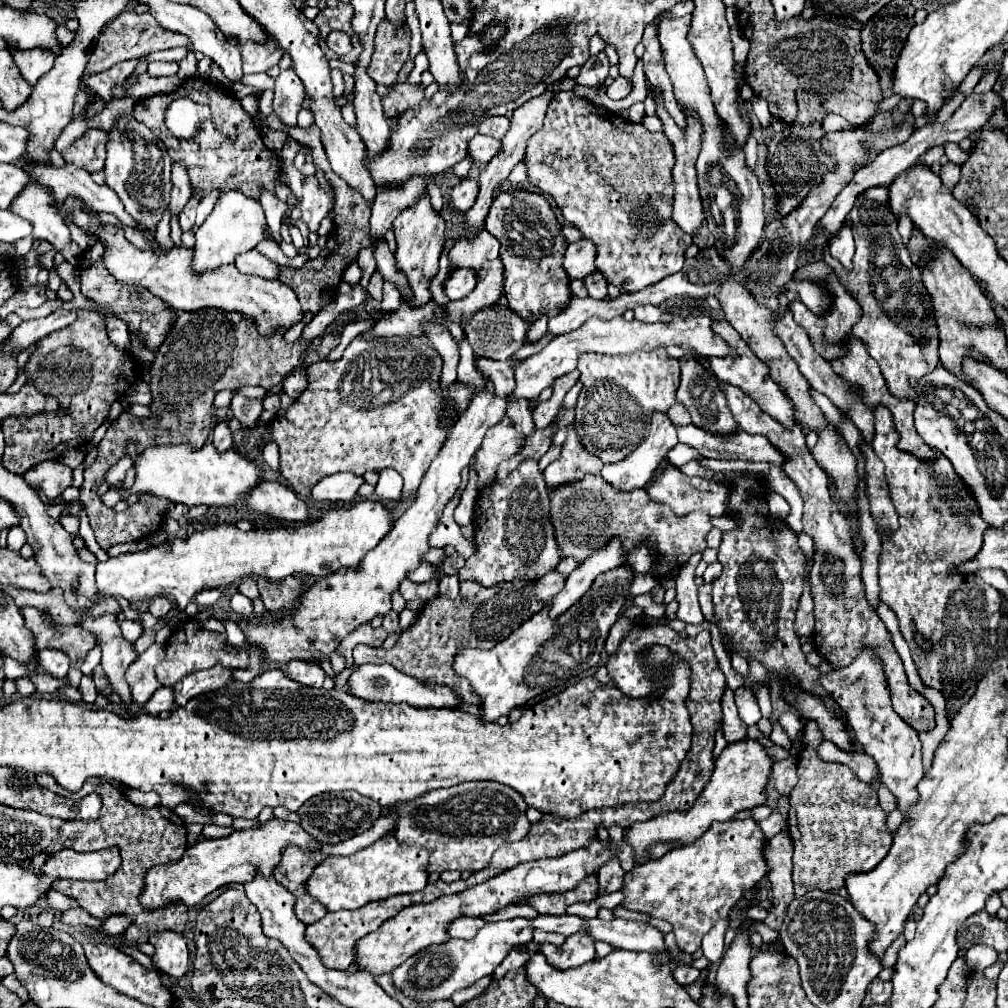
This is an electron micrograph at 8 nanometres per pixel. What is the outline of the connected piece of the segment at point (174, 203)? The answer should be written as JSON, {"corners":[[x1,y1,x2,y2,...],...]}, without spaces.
{"corners":[[173,162,171,184,173,184,173,190,171,190,171,204,169,206,171,206,173,214,179,214,193,194,191,182,187,176,187,166,183,162]]}

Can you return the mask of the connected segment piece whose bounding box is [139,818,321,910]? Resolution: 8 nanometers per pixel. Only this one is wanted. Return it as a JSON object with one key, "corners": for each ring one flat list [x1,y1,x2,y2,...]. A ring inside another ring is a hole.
{"corners":[[277,818,253,830,237,830,225,838,201,840,189,846,181,860,165,864,165,866,153,866,151,872,147,872,147,876,143,878,145,886,139,900,145,910,157,910,171,902,195,906,207,894,211,894,213,890,225,884,235,884,235,882,243,884,251,880,257,872,261,872,263,876,271,876,275,866,279,864,283,850,289,844,297,844,305,852,321,852,321,842,313,840,313,836,309,836,299,824,277,820]]}

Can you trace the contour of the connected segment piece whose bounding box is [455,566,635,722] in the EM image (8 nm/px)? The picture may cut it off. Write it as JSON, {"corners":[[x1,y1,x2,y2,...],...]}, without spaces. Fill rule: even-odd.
{"corners":[[619,566,611,572,599,574,595,578,595,584,587,592,587,596,583,596,583,600,579,600,579,604,575,604,567,612,563,612,563,616,557,616,557,620,551,620,547,606,545,606,535,616,531,616,531,620,523,622,507,640,499,642,493,650,473,650,473,648,469,648,469,650,459,652,455,656,455,672,459,676,467,678,471,682,471,686,475,688,475,692,483,698,481,720,495,722,499,716,509,716,509,712,513,708,523,708,525,704,529,704,529,700,533,700,537,696,557,694,567,684,577,680,577,676,589,672,591,668,601,666,603,646,605,646,607,634,609,634,611,626,617,622,619,614,623,612,625,602,631,598,629,588,631,588,633,578,635,578,635,572,631,568,625,568,625,566]]}

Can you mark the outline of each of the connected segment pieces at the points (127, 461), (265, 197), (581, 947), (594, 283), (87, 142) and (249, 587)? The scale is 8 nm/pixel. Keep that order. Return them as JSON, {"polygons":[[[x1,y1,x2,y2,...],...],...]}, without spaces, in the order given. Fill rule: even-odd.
{"polygons":[[[126,456,120,459,110,470,105,474,105,482,111,486,116,487,121,484,126,472,133,466,133,461,130,457]],[[263,190,259,194,259,202,261,202,263,210,265,210,265,218,267,218,267,226,269,226,271,238,275,242,281,242,279,228,281,228,281,220,283,220,283,214,287,210,287,204,281,202,273,192,267,192,267,190]],[[587,934,569,936,563,946,543,944,539,952,543,952,543,956,547,956,547,962,555,964,555,968,559,970,575,968,595,958,593,940]],[[595,272,595,274,587,276,585,286,587,286,591,298,607,298,607,280,603,278,603,274]],[[87,130,79,140,71,144,63,152,65,162,73,162,75,166,87,170,87,172,97,172,105,166,105,144,109,140,109,134,103,130]],[[248,578,239,585,238,591,248,598,255,600,260,597,258,588,255,583,256,582,253,578]]]}

